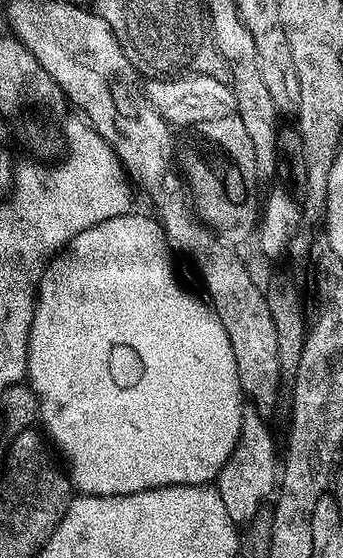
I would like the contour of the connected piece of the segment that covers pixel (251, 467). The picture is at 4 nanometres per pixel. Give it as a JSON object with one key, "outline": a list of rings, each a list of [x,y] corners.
{"outline":[[[252,406],[242,411],[241,433],[235,450],[231,450],[231,458],[227,458],[215,481],[219,498],[223,498],[223,506],[227,506],[227,514],[231,514],[234,522],[248,522],[268,501],[265,499],[274,495],[279,484],[279,444],[277,448],[265,420],[266,417]]]}

